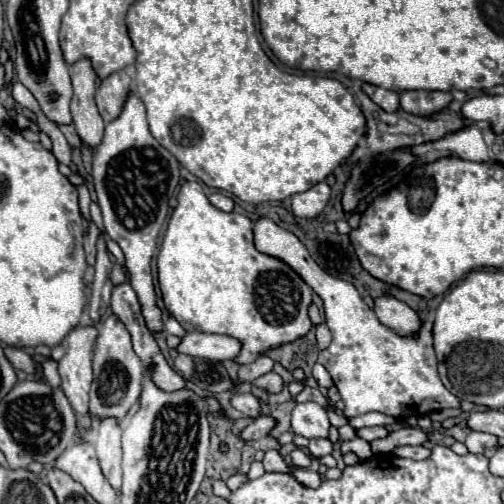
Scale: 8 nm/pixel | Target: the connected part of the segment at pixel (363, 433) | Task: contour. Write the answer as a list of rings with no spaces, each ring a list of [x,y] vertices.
[[[371,426],[371,428],[361,428],[361,430],[357,430],[357,434],[359,434],[359,438],[363,438],[363,440],[367,440],[367,442],[373,442],[373,440],[385,438],[385,436],[389,434],[389,430],[383,428],[383,426]]]

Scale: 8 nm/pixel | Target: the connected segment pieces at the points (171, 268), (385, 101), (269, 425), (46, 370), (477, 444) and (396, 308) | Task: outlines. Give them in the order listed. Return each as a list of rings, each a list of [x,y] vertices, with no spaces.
[[[185,182],[177,196],[177,208],[171,214],[159,258],[157,258],[159,286],[163,294],[165,308],[171,316],[185,328],[197,332],[227,334],[241,340],[241,354],[235,358],[239,364],[251,364],[261,352],[293,342],[299,336],[305,336],[313,326],[307,308],[311,304],[313,290],[305,280],[283,260],[263,254],[253,244],[253,222],[245,214],[227,214],[215,208],[199,182]]]
[[[363,84],[363,92],[375,102],[379,104],[385,112],[395,112],[399,108],[399,94],[393,90],[385,90],[373,84]]]
[[[257,416],[243,432],[241,432],[241,438],[247,440],[247,442],[253,442],[253,440],[259,440],[263,436],[267,436],[273,428],[275,428],[277,420],[271,418],[271,416]]]
[[[33,356],[37,362],[43,364],[43,378],[47,384],[51,384],[53,388],[59,386],[59,372],[57,372],[57,362],[55,360],[49,360],[49,358],[43,358],[43,356]]]
[[[471,432],[465,440],[465,446],[469,448],[469,452],[483,452],[485,448],[497,446],[497,436],[487,432]]]
[[[393,296],[375,298],[373,310],[375,310],[377,318],[381,320],[381,324],[385,324],[387,328],[391,328],[399,334],[413,334],[421,326],[417,312]]]

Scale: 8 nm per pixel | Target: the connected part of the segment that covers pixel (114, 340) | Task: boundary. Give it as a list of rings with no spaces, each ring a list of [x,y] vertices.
[[[111,314],[99,328],[99,336],[93,348],[93,384],[91,384],[91,416],[123,418],[127,410],[139,400],[143,388],[143,362],[131,346],[131,334],[125,324]]]

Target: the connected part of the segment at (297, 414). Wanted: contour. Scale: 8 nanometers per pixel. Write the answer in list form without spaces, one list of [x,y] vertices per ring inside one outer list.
[[[315,402],[295,404],[291,412],[291,428],[295,434],[305,438],[327,438],[329,436],[327,410]]]

